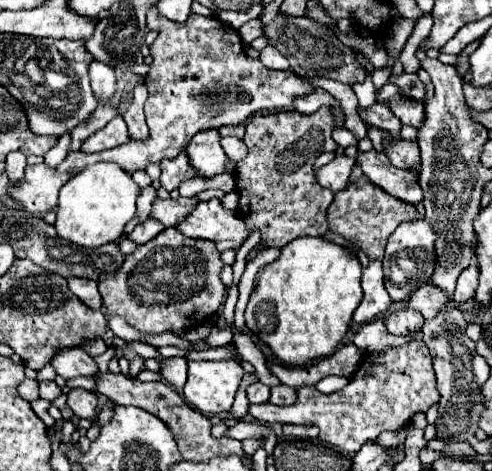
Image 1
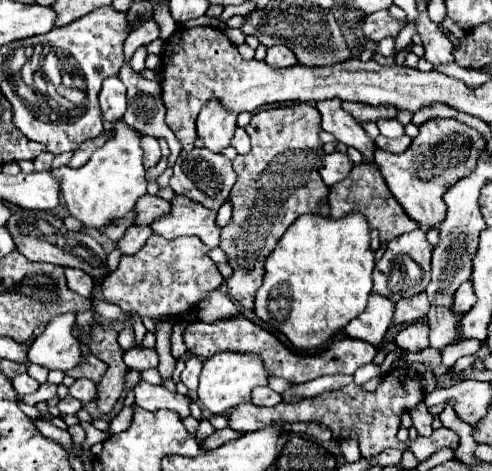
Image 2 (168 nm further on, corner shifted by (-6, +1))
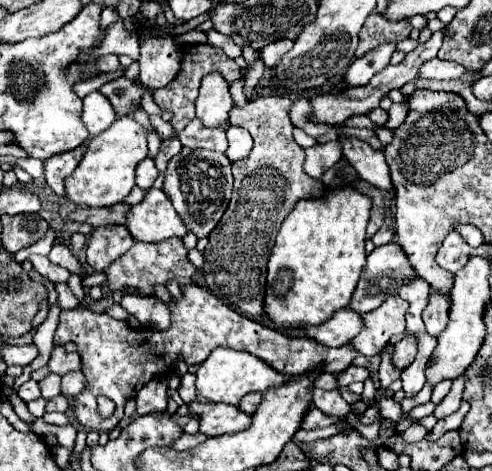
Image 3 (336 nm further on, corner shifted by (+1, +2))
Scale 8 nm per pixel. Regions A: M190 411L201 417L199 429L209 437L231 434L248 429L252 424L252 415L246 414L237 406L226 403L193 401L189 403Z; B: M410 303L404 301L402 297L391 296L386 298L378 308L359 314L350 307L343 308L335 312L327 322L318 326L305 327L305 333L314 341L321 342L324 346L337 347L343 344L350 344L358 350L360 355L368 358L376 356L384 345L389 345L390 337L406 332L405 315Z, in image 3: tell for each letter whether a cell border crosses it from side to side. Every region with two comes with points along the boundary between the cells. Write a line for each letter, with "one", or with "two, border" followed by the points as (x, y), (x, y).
A: one
B: two, border (363, 314), (363, 328), (348, 342)

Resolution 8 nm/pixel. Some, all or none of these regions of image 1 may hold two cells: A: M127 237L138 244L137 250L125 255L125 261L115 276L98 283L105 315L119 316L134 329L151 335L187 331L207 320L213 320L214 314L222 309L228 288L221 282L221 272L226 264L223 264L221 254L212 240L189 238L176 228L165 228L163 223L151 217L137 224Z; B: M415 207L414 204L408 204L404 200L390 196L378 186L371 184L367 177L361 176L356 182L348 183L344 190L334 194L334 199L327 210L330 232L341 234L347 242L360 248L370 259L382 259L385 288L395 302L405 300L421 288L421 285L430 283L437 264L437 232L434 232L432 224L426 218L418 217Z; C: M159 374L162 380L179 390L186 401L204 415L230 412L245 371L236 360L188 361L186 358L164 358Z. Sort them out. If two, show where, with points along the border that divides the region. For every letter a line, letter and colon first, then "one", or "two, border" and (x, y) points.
A: two, border (165, 228), (151, 239), (138, 245)
B: two, border (417, 218), (404, 220), (388, 236), (382, 259)
C: two, border (188, 361), (187, 377), (180, 391)

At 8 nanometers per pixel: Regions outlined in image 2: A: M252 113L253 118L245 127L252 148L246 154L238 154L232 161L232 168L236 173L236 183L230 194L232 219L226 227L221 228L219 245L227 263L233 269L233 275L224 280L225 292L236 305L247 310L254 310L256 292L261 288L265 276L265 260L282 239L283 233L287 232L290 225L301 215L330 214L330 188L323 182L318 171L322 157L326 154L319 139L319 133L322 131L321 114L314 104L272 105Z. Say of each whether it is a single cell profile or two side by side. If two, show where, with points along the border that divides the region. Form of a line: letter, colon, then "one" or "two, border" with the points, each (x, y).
A: one

